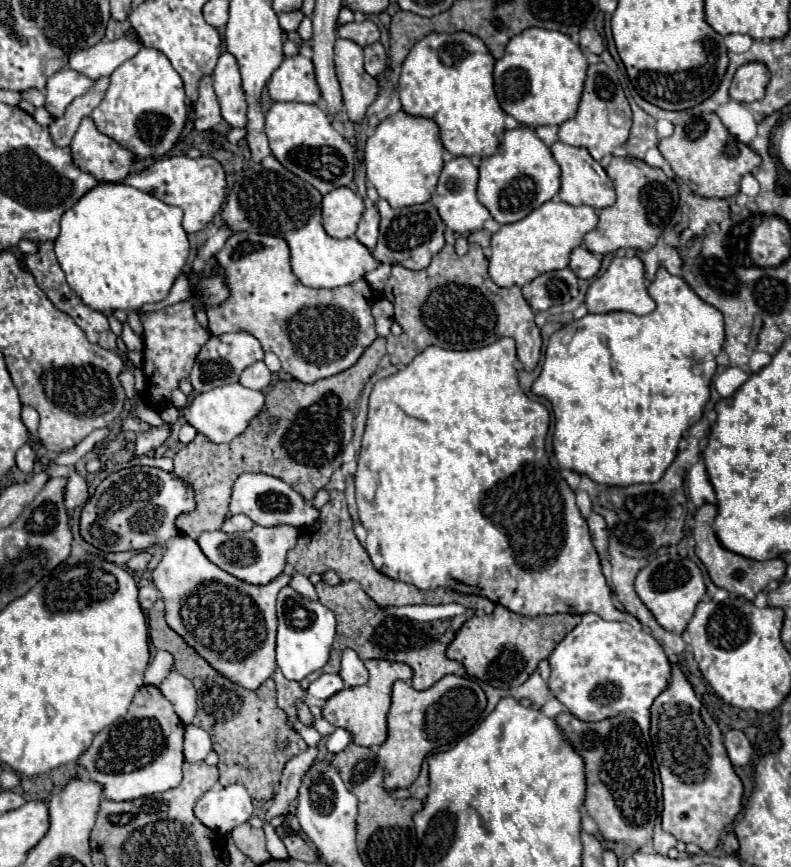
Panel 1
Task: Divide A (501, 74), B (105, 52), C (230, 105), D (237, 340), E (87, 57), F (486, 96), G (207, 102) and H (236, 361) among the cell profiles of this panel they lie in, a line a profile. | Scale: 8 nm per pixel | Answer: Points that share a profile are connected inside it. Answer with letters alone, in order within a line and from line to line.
A
B E
C
D H
F
G

